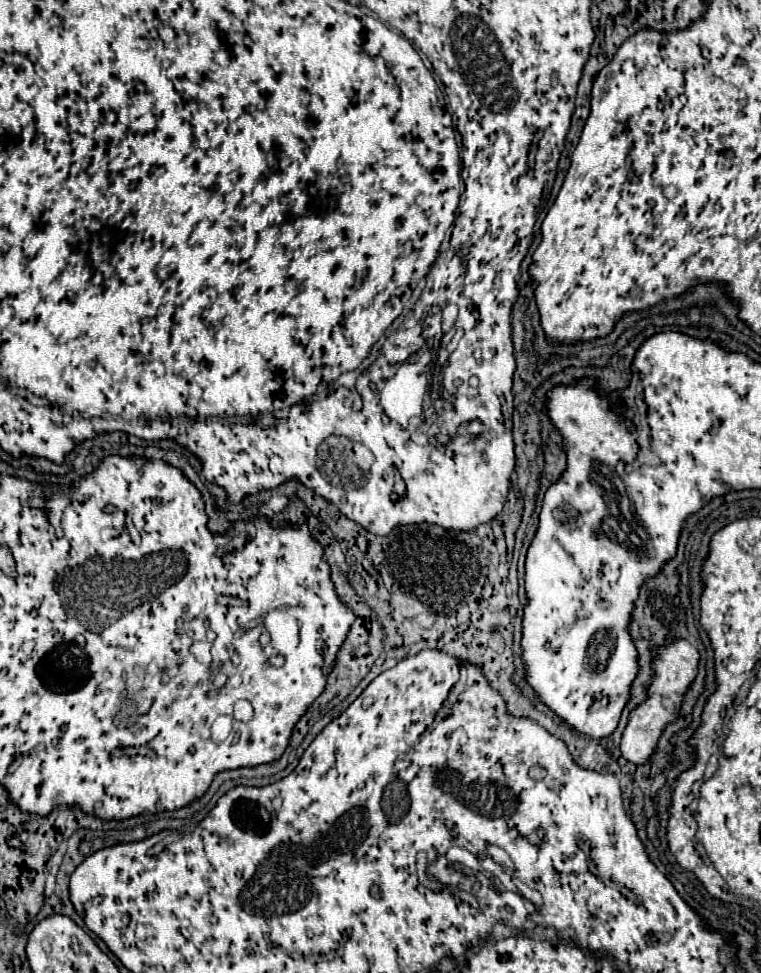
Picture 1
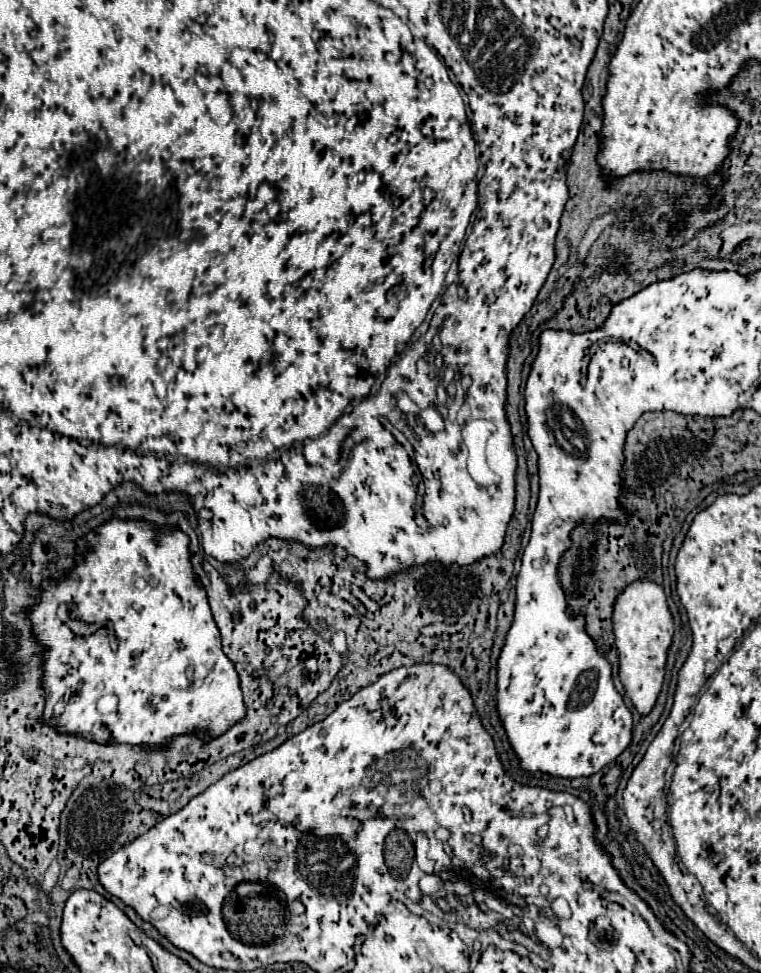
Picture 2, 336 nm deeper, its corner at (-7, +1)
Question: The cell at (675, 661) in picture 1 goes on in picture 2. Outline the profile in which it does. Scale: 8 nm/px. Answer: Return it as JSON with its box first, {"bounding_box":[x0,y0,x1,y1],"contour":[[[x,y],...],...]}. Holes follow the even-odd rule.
{"bounding_box":[614,580,674,716],"contour":[[[636,580],[618,596],[614,604],[614,636],[616,648],[620,656],[620,682],[626,688],[636,710],[646,716],[662,690],[664,674],[666,674],[666,658],[668,648],[674,640],[674,618],[668,608],[664,590],[650,580]]]}

